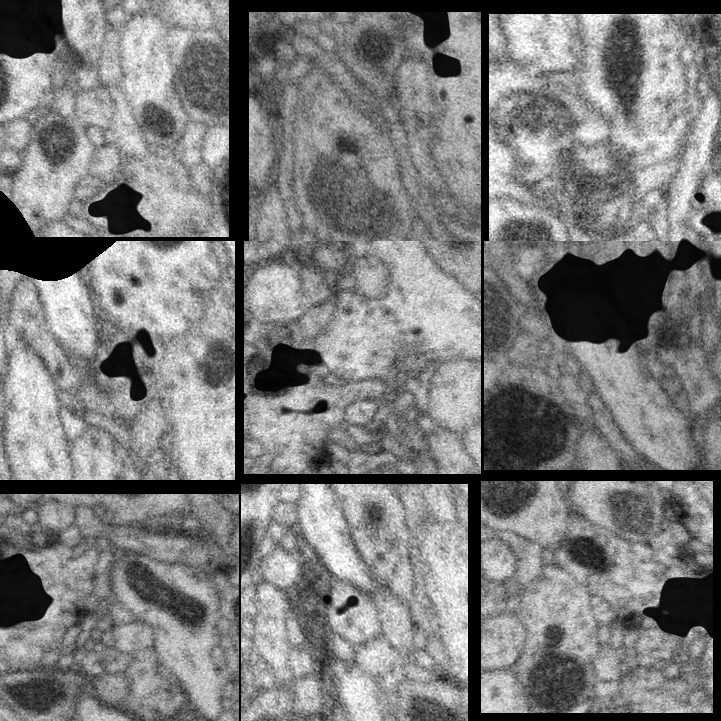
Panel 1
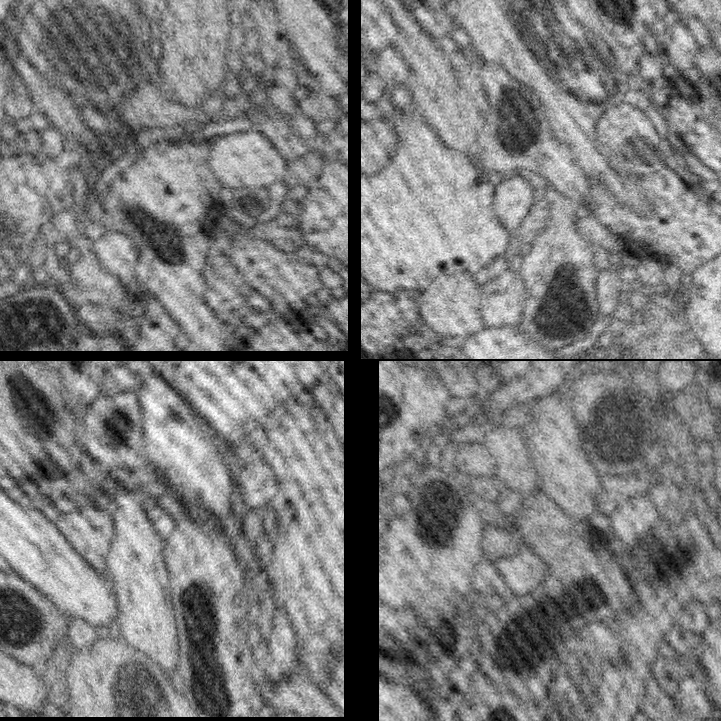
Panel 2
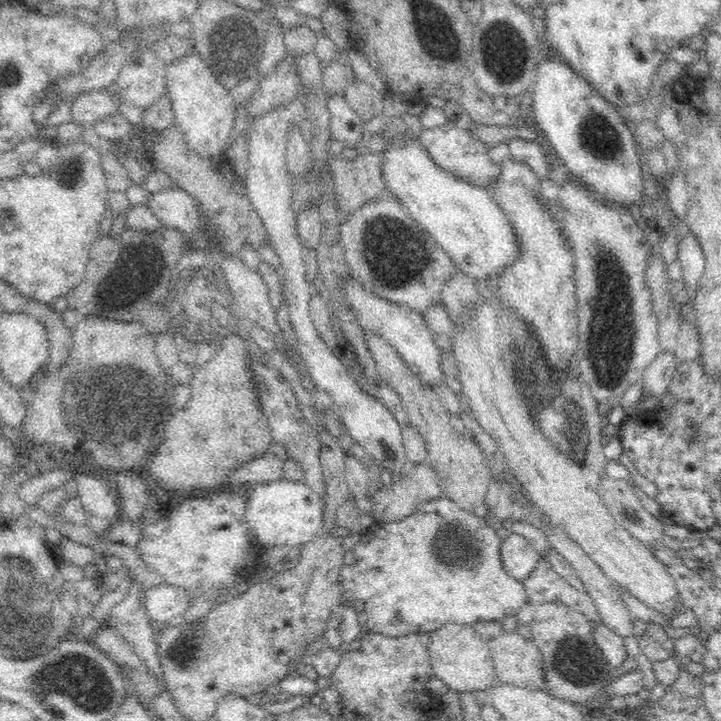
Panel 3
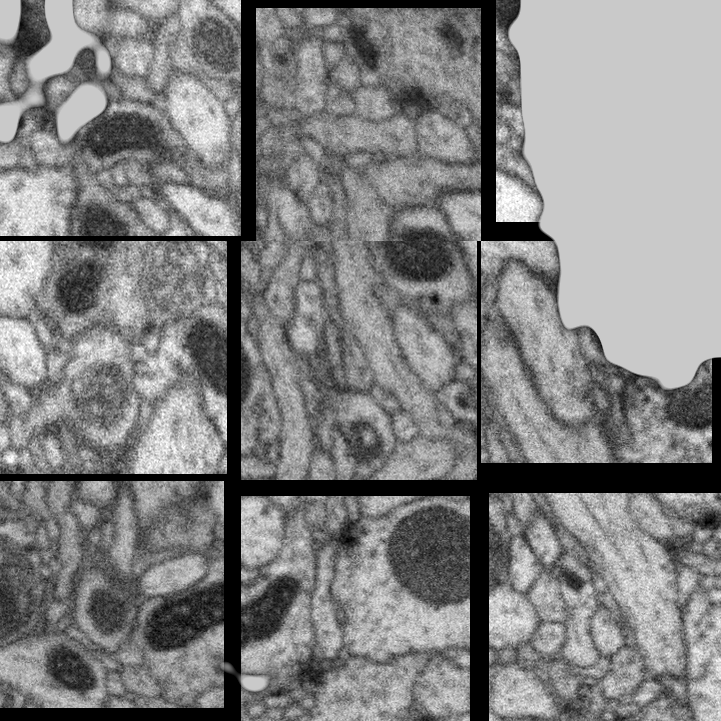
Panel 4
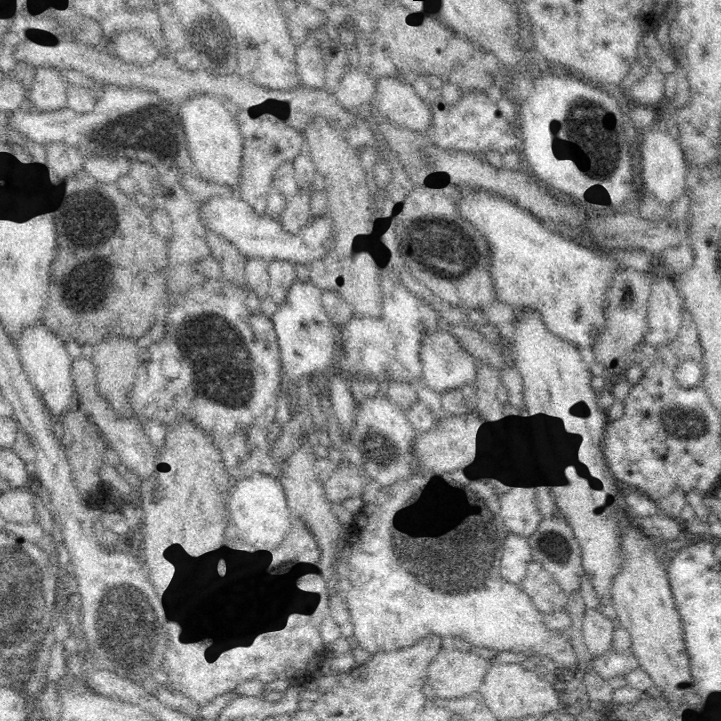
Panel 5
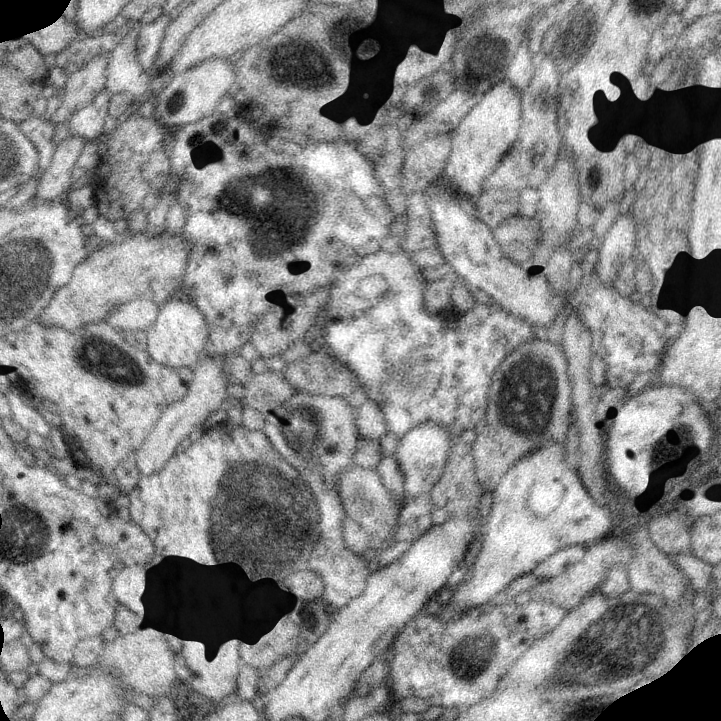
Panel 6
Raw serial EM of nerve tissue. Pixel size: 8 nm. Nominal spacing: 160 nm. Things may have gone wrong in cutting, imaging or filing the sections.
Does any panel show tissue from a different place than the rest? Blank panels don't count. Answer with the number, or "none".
none

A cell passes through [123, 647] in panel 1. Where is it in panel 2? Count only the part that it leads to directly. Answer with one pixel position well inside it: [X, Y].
[119, 255]

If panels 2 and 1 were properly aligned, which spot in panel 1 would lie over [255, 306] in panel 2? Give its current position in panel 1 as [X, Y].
[272, 444]

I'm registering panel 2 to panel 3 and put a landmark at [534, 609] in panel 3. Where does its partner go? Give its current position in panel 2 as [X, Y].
[529, 254]

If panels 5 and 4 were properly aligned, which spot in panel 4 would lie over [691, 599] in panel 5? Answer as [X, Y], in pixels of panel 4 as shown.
[699, 610]

